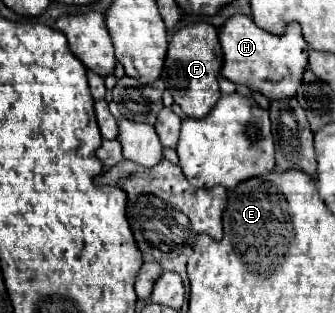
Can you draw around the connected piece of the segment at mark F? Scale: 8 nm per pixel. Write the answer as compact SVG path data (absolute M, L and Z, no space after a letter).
M191 22L171 36L161 78L167 84L167 90L171 92L173 100L185 112L185 116L205 116L215 106L221 96L217 84L221 64L223 54L215 26L207 22Z

